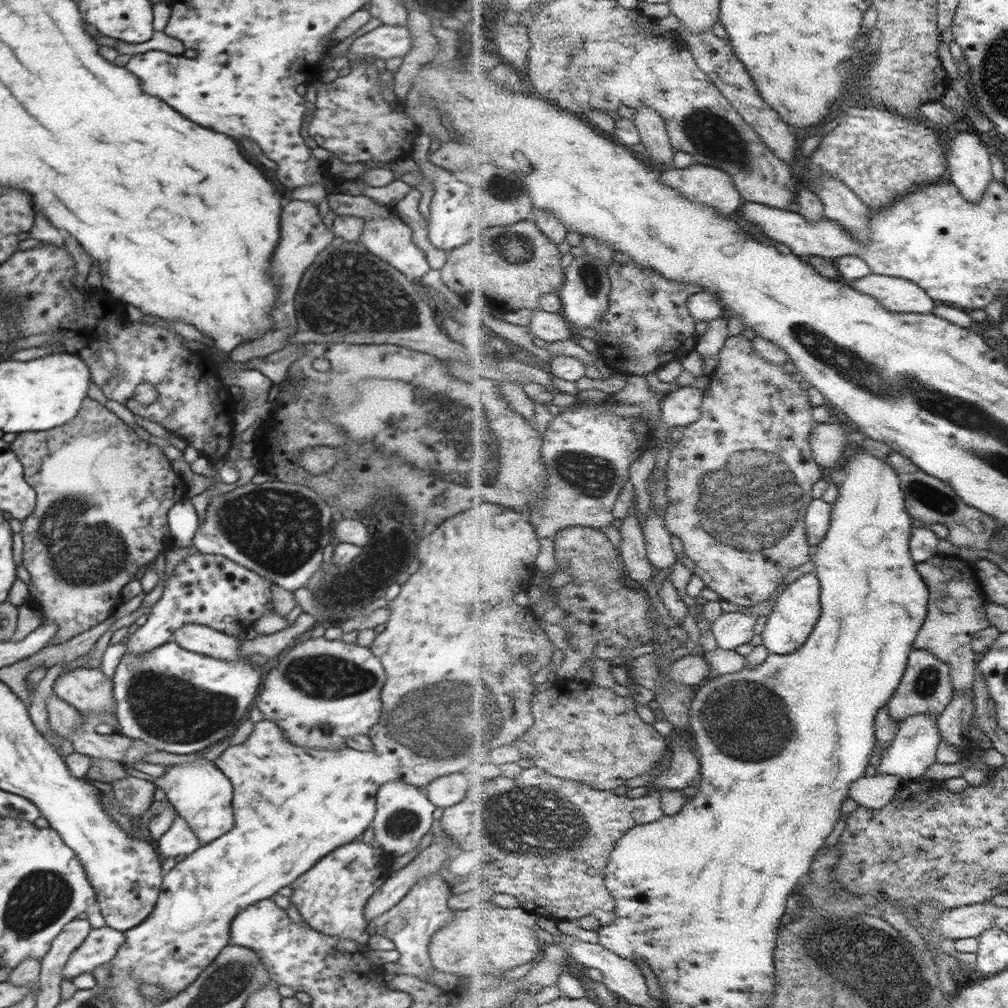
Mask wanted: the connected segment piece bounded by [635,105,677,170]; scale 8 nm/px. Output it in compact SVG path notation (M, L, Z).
M652 105L639 108L635 121L641 132L642 143L646 146L646 155L652 160L666 166L666 170L674 169L675 154L671 133L669 132L666 117Z

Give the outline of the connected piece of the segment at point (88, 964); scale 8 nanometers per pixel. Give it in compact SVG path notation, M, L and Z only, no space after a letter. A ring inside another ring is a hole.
M108 925L91 929L84 942L70 955L63 968L63 979L72 980L79 974L92 972L96 966L108 966L124 941L124 932Z

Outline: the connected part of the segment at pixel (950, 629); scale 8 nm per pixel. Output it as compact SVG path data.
M939 553L919 562L918 569L930 589L930 602L927 603L927 620L919 631L915 648L929 650L949 664L955 692L973 696L979 657L972 651L970 642L976 632L991 626L985 611L988 600L982 592L982 586L978 586L980 582L976 578L976 570L964 560L946 558Z

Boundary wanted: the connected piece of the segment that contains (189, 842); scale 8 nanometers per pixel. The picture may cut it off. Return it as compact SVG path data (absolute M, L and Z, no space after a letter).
M177 816L172 826L158 839L158 854L164 857L176 857L178 855L190 855L201 848L199 838L188 826L188 823Z

